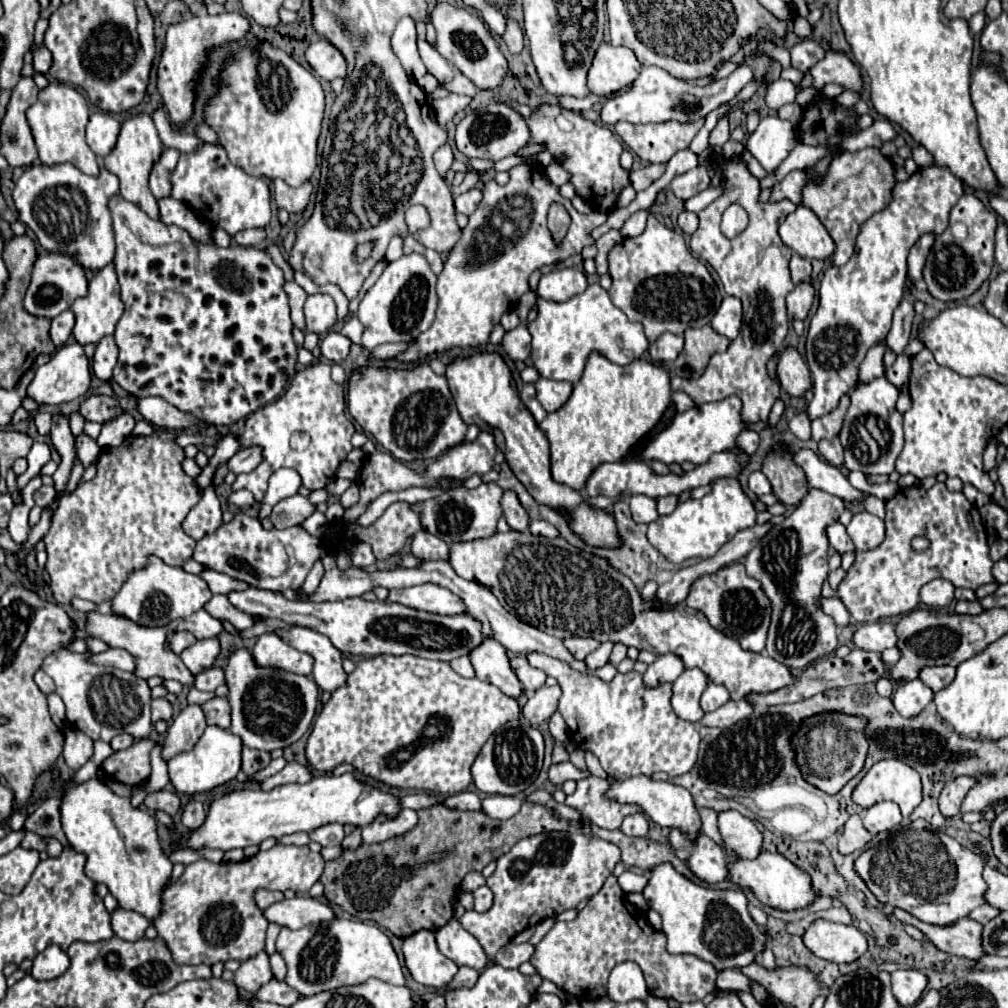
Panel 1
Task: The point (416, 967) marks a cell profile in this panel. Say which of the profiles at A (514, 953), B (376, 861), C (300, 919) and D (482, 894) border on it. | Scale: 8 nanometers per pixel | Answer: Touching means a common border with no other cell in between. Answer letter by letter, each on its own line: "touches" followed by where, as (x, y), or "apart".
A: apart
B: touches (418, 931)
C: apart
D: apart

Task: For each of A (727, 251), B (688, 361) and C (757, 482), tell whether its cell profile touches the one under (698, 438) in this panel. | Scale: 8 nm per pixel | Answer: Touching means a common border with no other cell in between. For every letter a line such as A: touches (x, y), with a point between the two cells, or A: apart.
A: touches (723, 399)
B: apart
C: apart

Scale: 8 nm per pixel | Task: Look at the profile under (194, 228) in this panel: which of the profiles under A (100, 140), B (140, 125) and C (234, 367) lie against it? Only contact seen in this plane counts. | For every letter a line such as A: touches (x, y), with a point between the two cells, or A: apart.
A: apart
B: touches (158, 208)
C: touches (184, 230)

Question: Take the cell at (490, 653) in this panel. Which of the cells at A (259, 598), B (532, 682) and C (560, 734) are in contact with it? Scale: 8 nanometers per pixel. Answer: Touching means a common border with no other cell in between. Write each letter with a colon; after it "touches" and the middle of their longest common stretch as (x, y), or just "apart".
A: touches (475, 647)
B: touches (515, 673)
C: apart

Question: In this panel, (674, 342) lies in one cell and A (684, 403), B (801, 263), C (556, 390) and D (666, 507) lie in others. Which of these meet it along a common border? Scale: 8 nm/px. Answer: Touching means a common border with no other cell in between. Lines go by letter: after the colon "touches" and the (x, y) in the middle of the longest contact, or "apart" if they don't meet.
A: apart
B: apart
C: apart
D: apart

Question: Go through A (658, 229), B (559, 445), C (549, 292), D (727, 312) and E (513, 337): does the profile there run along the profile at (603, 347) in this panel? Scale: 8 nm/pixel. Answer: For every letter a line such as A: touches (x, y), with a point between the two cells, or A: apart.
A: touches (628, 317)
B: touches (604, 357)
C: touches (563, 301)
D: apart
E: touches (531, 341)

